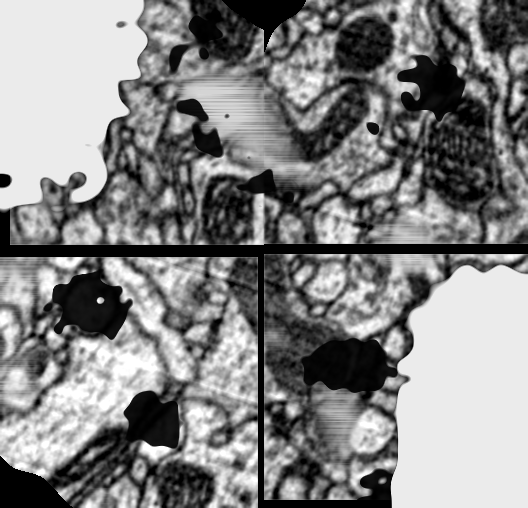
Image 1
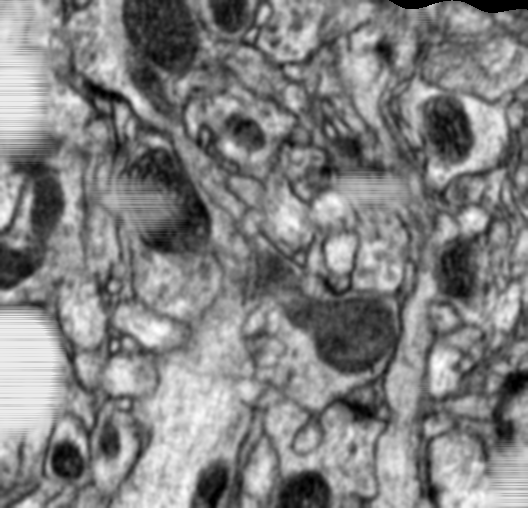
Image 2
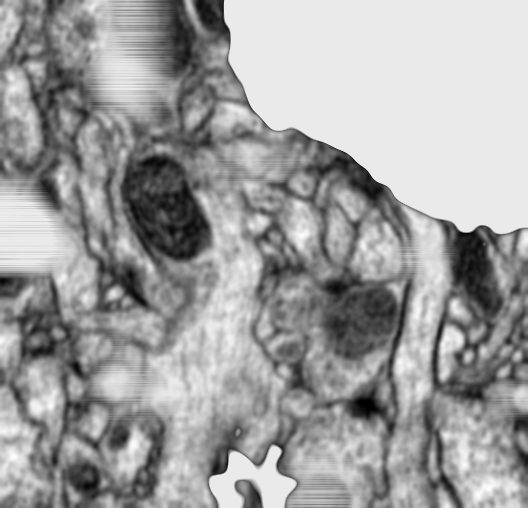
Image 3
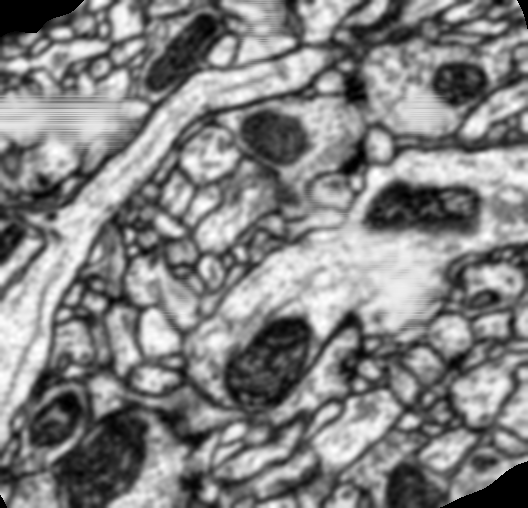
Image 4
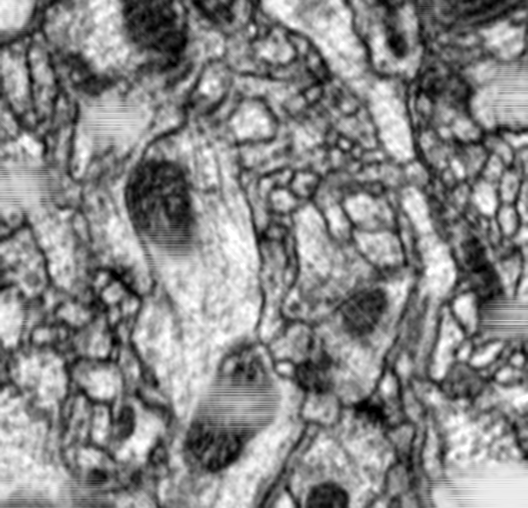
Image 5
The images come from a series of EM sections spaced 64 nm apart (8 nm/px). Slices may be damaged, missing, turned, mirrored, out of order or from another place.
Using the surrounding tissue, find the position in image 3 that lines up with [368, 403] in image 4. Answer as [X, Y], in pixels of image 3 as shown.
[84, 278]

